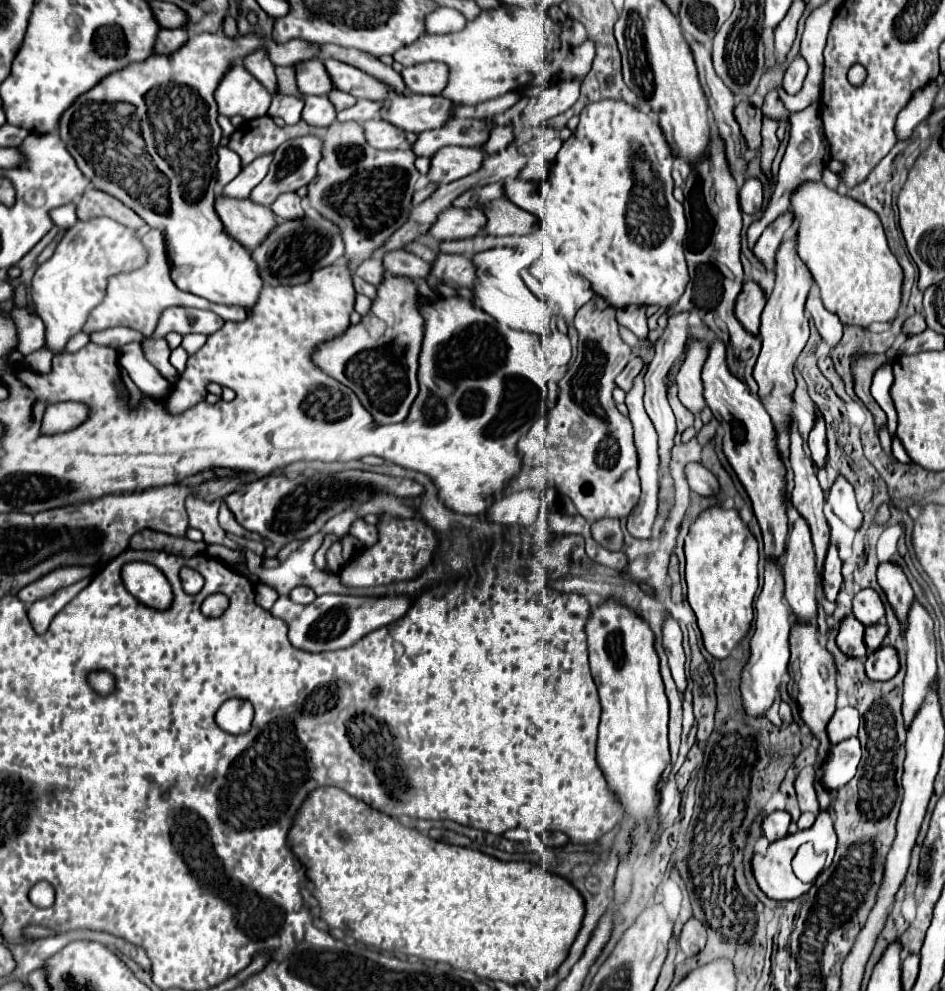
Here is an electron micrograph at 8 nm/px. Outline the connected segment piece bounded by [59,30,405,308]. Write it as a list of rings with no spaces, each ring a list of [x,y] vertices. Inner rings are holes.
[[[219,30],[217,34],[193,34],[187,44],[171,56],[153,54],[145,62],[131,64],[129,68],[109,74],[95,88],[79,96],[61,116],[59,124],[59,136],[87,180],[91,180],[97,190],[119,198],[151,228],[165,234],[173,264],[173,282],[181,290],[207,298],[209,302],[241,308],[255,308],[259,292],[263,290],[263,278],[259,276],[259,268],[251,252],[225,232],[223,222],[215,212],[217,148],[221,128],[217,124],[217,104],[213,94],[219,80],[223,80],[237,58],[243,60],[261,48],[275,66],[297,64],[297,84],[299,92],[305,96],[327,94],[335,88],[331,84],[331,76],[327,76],[327,68],[323,68],[323,62],[303,62],[307,58],[335,58],[363,72],[371,72],[371,76],[389,84],[397,94],[405,88],[401,74],[361,50],[337,44],[315,48],[315,44],[303,44],[303,40],[275,44],[273,36],[259,32],[229,38]],[[147,92],[153,94],[153,100],[149,98],[149,106],[145,104]]]

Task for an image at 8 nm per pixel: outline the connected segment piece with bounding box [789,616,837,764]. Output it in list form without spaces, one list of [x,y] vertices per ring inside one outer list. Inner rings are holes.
[[[791,616],[791,660],[789,660],[789,684],[793,684],[795,696],[793,700],[797,700],[799,704],[799,712],[803,722],[807,724],[807,728],[811,730],[811,734],[819,740],[819,764],[823,764],[823,760],[827,760],[827,752],[831,752],[831,742],[827,740],[827,724],[831,720],[831,716],[835,714],[835,700],[837,700],[837,686],[835,686],[835,660],[831,656],[831,652],[819,644],[817,640],[817,624],[799,624],[799,620],[795,620],[795,616]],[[821,668],[829,668],[829,676],[825,678],[821,674]]]

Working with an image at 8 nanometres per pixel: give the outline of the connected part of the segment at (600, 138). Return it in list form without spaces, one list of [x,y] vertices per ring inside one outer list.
[[[599,100],[599,102],[593,102],[587,108],[583,108],[579,126],[575,128],[571,138],[563,142],[563,146],[561,146],[561,150],[559,150],[553,166],[551,166],[551,190],[549,190],[549,196],[547,196],[547,202],[545,202],[547,204],[545,224],[557,240],[563,240],[561,250],[565,252],[571,270],[581,274],[583,278],[587,278],[591,282],[593,292],[599,294],[613,308],[625,308],[625,306],[631,306],[631,304],[637,304],[637,306],[649,306],[649,304],[669,306],[669,304],[675,304],[675,300],[679,300],[679,296],[685,292],[685,286],[687,286],[687,280],[689,280],[687,262],[685,262],[685,254],[683,254],[683,240],[685,240],[687,220],[685,220],[683,206],[673,198],[671,166],[673,166],[673,152],[671,152],[669,144],[665,142],[657,120],[651,118],[649,114],[641,112],[633,104],[623,102],[623,100]]]

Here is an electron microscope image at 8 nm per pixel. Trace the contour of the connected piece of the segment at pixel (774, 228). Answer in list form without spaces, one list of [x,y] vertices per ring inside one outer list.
[[[789,210],[789,212],[781,214],[781,216],[777,216],[777,220],[771,222],[771,224],[763,230],[763,234],[759,236],[759,240],[755,242],[753,252],[755,252],[755,256],[763,262],[763,266],[765,266],[767,270],[773,270],[773,268],[775,268],[775,252],[777,252],[781,240],[783,240],[783,234],[785,234],[791,226],[794,226],[794,224],[795,216],[793,216],[793,212]]]

